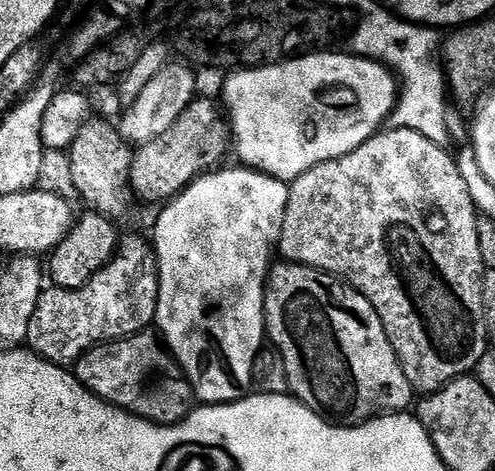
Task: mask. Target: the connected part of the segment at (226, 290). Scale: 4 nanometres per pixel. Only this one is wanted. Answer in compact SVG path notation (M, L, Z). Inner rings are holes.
M247 166L235 167L221 167L193 180L159 209L160 217L156 220L154 256L160 259L160 289L154 324L170 355L186 374L193 397L204 406L232 404L253 391L254 358L266 344L264 289L274 246L280 242L288 201L285 181Z

